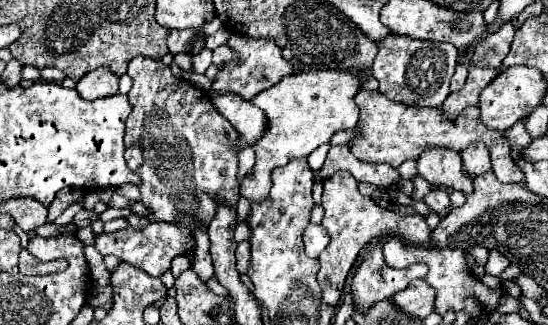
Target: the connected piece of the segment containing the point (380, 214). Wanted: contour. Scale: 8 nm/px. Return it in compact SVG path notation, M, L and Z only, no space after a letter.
M337 173L329 179L325 179L323 183L323 209L325 209L325 217L323 217L323 227L331 237L331 243L325 247L325 251L319 255L321 261L321 269L317 273L317 281L323 289L323 301L329 305L337 305L343 285L345 285L345 277L351 269L351 265L355 263L359 251L371 243L371 239L381 237L383 233L389 235L399 235L401 239L405 239L407 243L413 245L425 245L431 237L431 229L427 227L425 219L415 213L415 215L399 215L395 211L387 211L381 209L371 197L363 197L357 189L357 181L353 179L351 173Z

